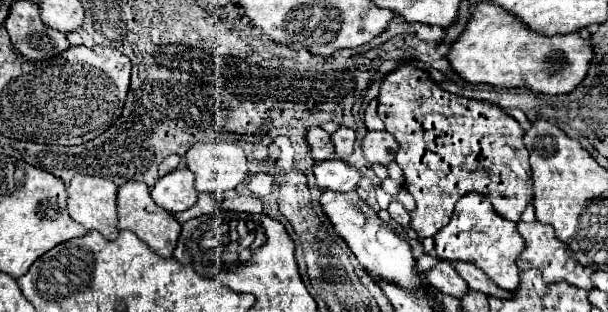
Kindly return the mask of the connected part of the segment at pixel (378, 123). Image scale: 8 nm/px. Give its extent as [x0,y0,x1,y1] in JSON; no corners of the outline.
[364,100,384,130]

